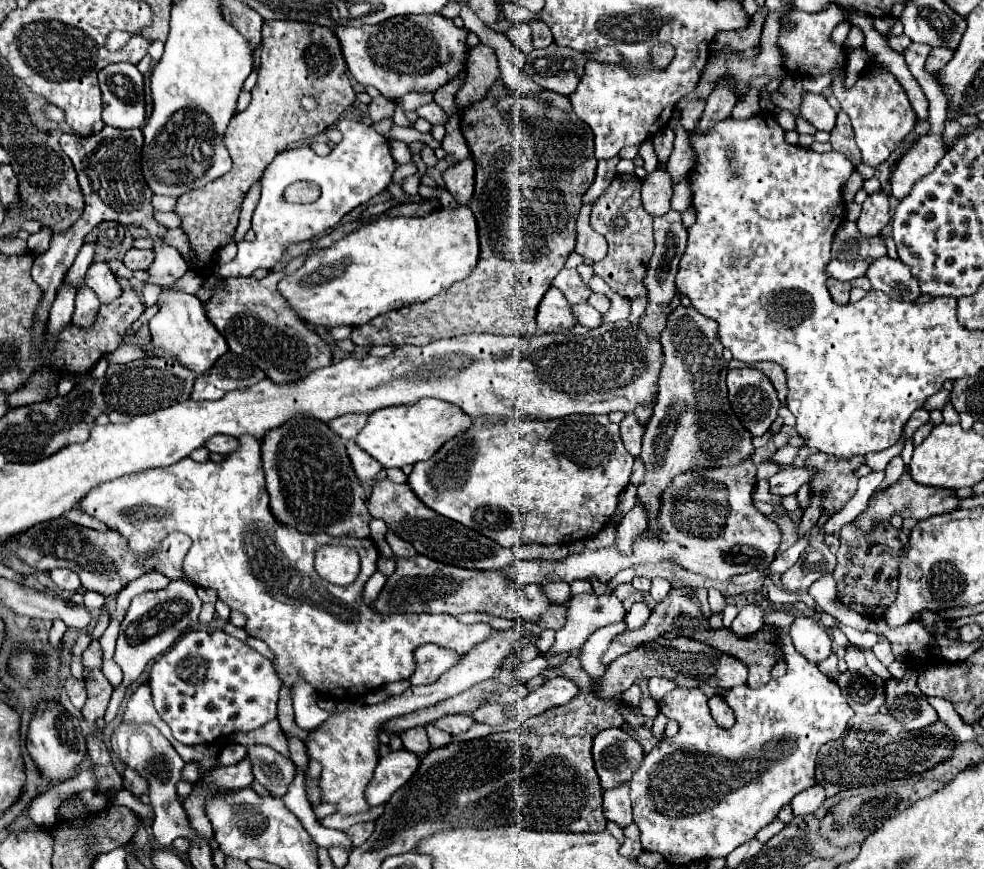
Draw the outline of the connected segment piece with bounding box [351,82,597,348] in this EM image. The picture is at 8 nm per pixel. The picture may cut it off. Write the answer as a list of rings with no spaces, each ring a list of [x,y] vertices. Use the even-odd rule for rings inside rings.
[[[495,82],[485,100],[469,106],[461,118],[461,130],[467,138],[475,160],[475,194],[469,208],[477,218],[481,254],[473,272],[443,290],[435,298],[411,304],[391,314],[381,314],[363,326],[351,328],[351,340],[357,346],[389,344],[401,348],[405,344],[425,346],[433,340],[485,332],[495,336],[533,336],[535,314],[541,298],[551,288],[551,280],[565,266],[567,256],[575,250],[575,220],[581,208],[581,198],[595,178],[597,160],[593,154],[593,132],[577,118],[567,96],[551,90],[539,94],[515,94]]]

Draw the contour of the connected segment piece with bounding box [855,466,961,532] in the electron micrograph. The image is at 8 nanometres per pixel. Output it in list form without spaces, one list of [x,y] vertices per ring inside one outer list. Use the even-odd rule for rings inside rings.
[[[905,466],[905,472],[903,476],[899,478],[899,482],[891,488],[887,488],[885,492],[879,492],[877,496],[873,496],[869,500],[869,506],[867,510],[857,516],[857,524],[861,530],[867,530],[871,532],[873,526],[875,526],[875,520],[889,520],[893,514],[899,514],[901,518],[913,518],[915,520],[925,520],[929,516],[935,516],[935,514],[945,514],[945,512],[951,512],[951,510],[957,510],[959,508],[959,496],[953,492],[953,490],[947,490],[947,488],[935,488],[935,486],[923,486],[923,484],[917,484],[911,476],[909,476],[909,470]]]

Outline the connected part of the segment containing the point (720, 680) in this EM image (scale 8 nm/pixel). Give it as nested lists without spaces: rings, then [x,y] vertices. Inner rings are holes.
[[[661,636],[649,644],[635,648],[629,654],[619,656],[615,662],[611,662],[611,666],[607,666],[607,672],[599,682],[601,688],[597,688],[597,690],[603,696],[611,696],[617,692],[625,692],[627,688],[631,688],[633,682],[639,682],[641,678],[649,680],[653,676],[673,680],[673,682],[677,682],[677,686],[685,686],[685,688],[699,688],[703,684],[709,684],[719,690],[731,690],[739,684],[745,684],[747,674],[749,674],[749,670],[739,658],[719,652],[709,644],[703,644],[703,642],[697,642],[691,638]]]

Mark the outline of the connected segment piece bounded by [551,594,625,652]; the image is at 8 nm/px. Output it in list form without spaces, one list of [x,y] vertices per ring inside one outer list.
[[[579,594],[579,596],[573,596],[571,598],[571,606],[569,606],[569,612],[567,612],[567,622],[565,626],[557,632],[555,636],[555,644],[551,648],[551,652],[555,650],[579,650],[585,640],[599,628],[611,624],[611,622],[617,622],[625,616],[625,608],[621,604],[619,598],[609,598],[609,596],[597,596],[597,594]]]

